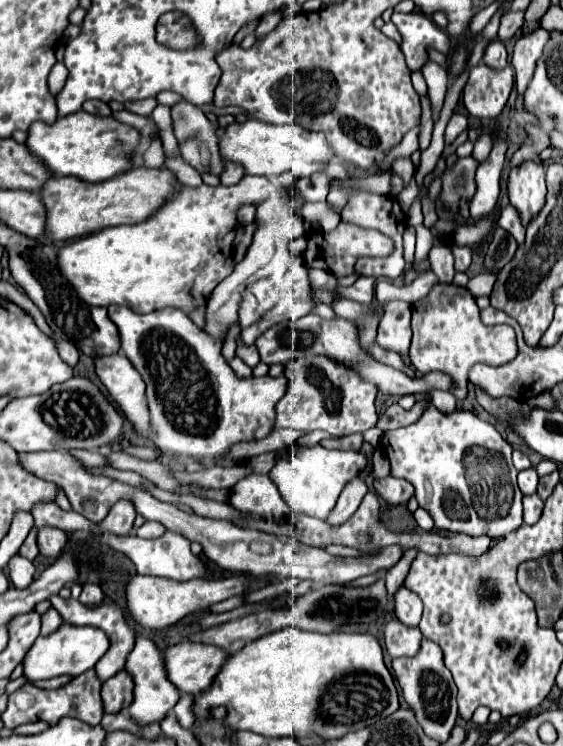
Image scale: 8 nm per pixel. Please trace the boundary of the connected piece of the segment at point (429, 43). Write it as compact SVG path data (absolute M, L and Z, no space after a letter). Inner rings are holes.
M394 13L392 23L402 35L400 49L406 55L406 63L410 69L418 71L424 61L428 61L426 47L434 47L442 53L448 53L450 37L442 29L438 29L430 17L424 17L424 13Z

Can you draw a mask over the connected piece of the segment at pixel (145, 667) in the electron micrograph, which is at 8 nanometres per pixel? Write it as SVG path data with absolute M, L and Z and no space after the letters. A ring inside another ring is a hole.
M136 635L134 647L126 657L126 671L132 673L134 677L134 701L128 707L128 713L132 719L144 723L152 723L152 721L162 721L164 715L176 705L176 701L180 699L178 689L172 685L172 681L168 679L168 673L164 669L164 655L158 651L158 647L154 645L152 639L144 637L144 635Z

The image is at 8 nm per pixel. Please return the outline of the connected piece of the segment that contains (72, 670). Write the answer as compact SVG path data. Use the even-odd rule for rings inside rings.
M64 623L52 637L38 637L28 655L24 657L24 675L28 681L38 681L38 679L52 679L60 675L68 677L78 677L84 671L96 667L96 663L102 659L102 655L108 651L110 641L106 633L98 627L76 627Z

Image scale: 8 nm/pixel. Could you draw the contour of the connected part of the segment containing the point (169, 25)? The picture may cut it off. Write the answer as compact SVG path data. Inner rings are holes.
M170 11L159 18L156 26L156 41L176 51L184 51L200 45L200 39L196 36L190 19L180 11Z

